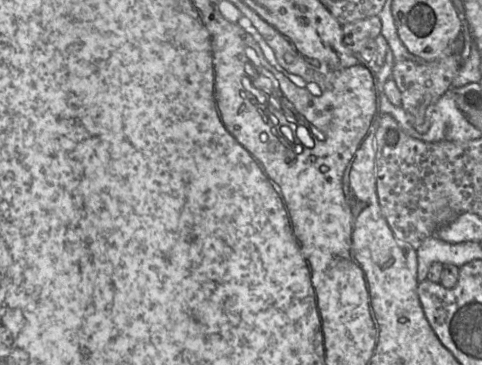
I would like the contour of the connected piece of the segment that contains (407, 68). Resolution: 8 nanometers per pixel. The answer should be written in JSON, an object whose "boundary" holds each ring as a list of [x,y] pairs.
{"boundary":[[[454,54],[424,64],[410,60],[394,63],[391,79],[400,90],[401,107],[406,112],[410,124],[418,133],[426,133],[429,130],[434,105],[452,87],[452,81],[457,72],[458,61]]]}

